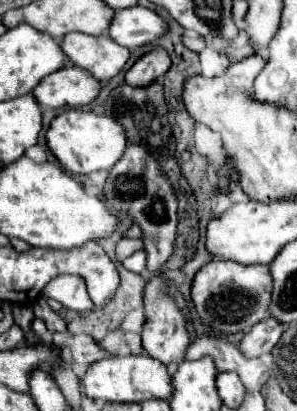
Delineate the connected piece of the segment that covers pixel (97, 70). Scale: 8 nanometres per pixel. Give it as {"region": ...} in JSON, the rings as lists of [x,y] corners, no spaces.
{"region":[[[69,32],[69,36],[63,38],[61,48],[71,64],[93,72],[103,84],[117,76],[129,60],[129,48],[113,42],[107,34],[89,36],[83,32]]]}

